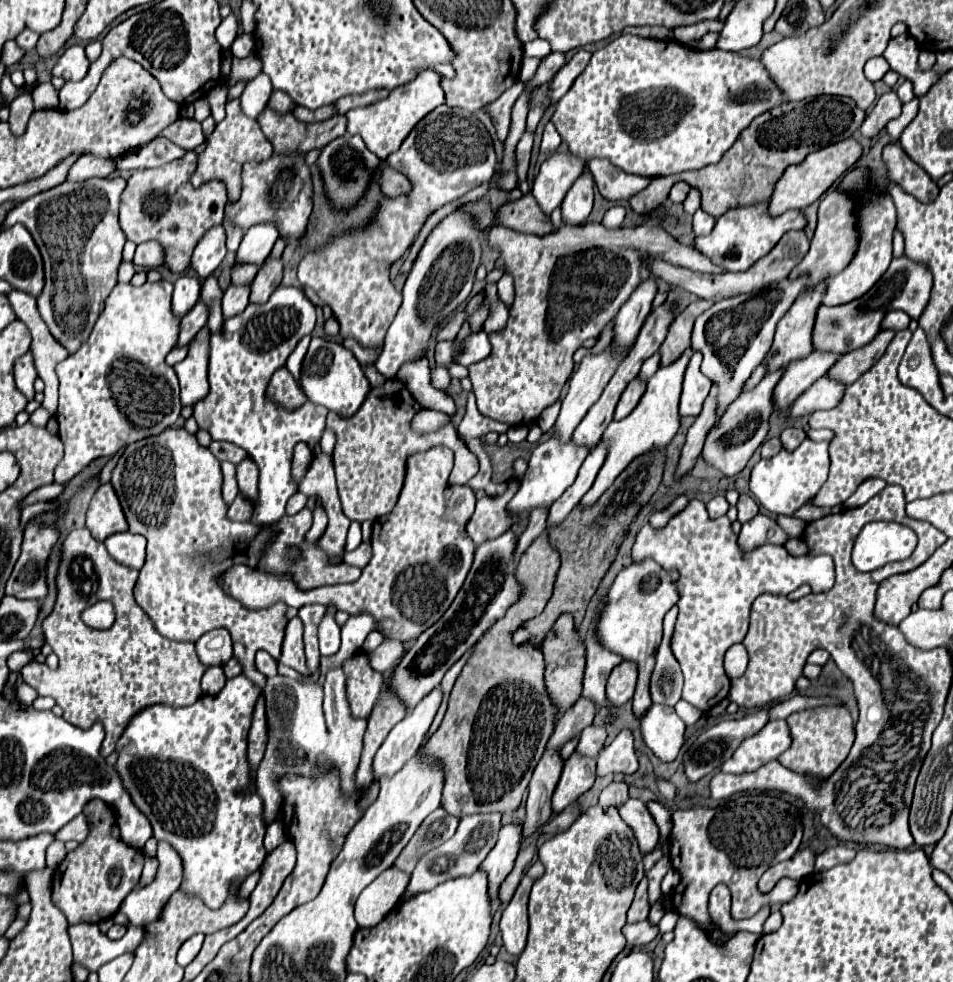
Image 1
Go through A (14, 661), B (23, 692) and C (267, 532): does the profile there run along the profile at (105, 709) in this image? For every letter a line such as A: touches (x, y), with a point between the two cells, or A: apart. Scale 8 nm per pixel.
A: touches (25, 665)
B: touches (31, 687)
C: touches (151, 619)

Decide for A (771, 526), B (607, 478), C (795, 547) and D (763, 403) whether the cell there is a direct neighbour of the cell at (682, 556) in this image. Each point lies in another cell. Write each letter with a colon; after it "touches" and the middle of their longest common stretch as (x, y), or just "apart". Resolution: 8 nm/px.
A: touches (756, 546)
B: apart
C: touches (793, 555)
D: apart

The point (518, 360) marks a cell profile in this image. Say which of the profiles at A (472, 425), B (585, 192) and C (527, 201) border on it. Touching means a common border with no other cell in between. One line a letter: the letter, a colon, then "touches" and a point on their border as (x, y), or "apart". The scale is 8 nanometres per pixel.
A: touches (486, 416)
B: touches (573, 225)
C: touches (524, 232)

